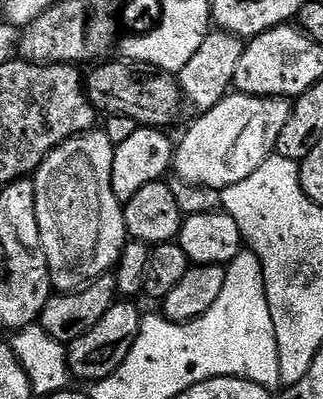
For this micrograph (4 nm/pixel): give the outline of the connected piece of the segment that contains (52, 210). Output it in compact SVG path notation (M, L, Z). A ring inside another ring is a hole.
M92 129L77 135L72 135L71 138L67 139L61 146L54 147L47 156L45 156L43 164L41 164L39 170L34 172L33 175L33 182L35 184L35 216L37 217L37 225L41 233L41 245L45 249L47 268L51 270L50 280L54 290L59 293L70 293L108 274L108 272L118 264L121 253L129 242L125 217L123 216L124 204L120 203L117 196L113 193L113 185L111 184L116 144L113 142L113 139L111 143L110 137L107 136L105 132L99 130L100 129Z

